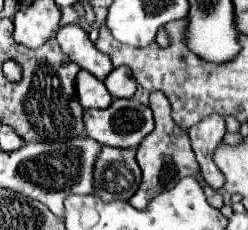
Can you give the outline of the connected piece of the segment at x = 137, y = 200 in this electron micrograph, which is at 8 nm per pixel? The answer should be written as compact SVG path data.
M152 91L150 93L150 109L154 111L154 121L156 127L150 135L144 137L144 141L138 147L136 153L136 161L142 169L142 183L138 187L138 191L128 199L128 203L136 209L144 209L148 205L148 199L160 195L164 189L172 189L180 177L196 177L200 181L200 169L188 139L188 133L182 131L174 119L170 117L170 103L168 99L164 99L164 93L160 91Z

